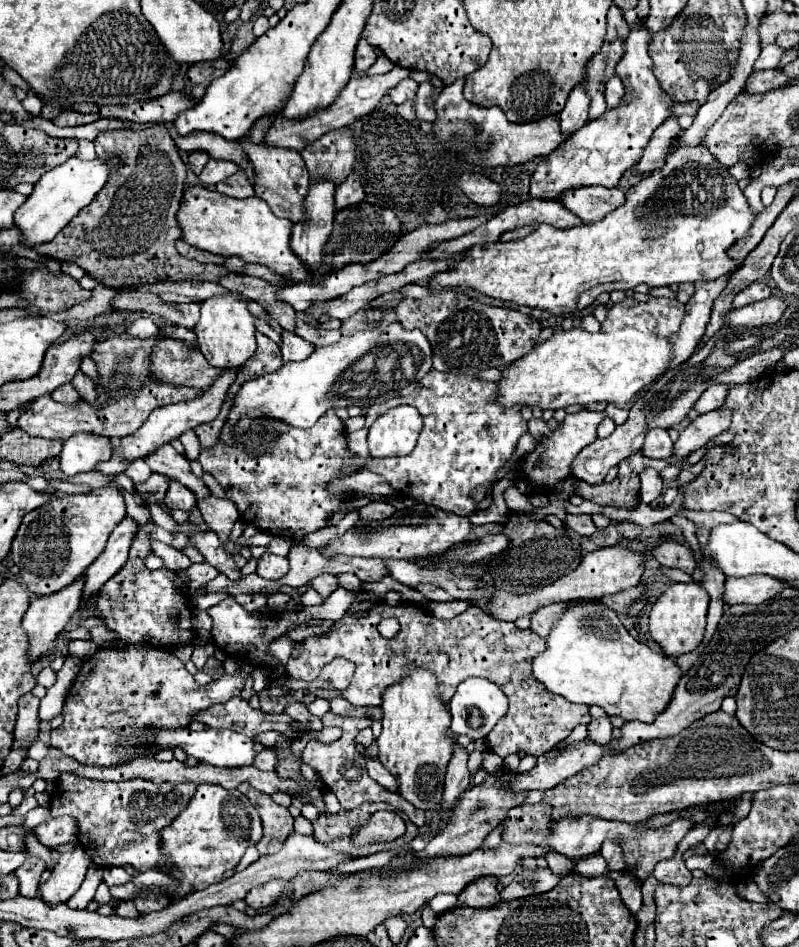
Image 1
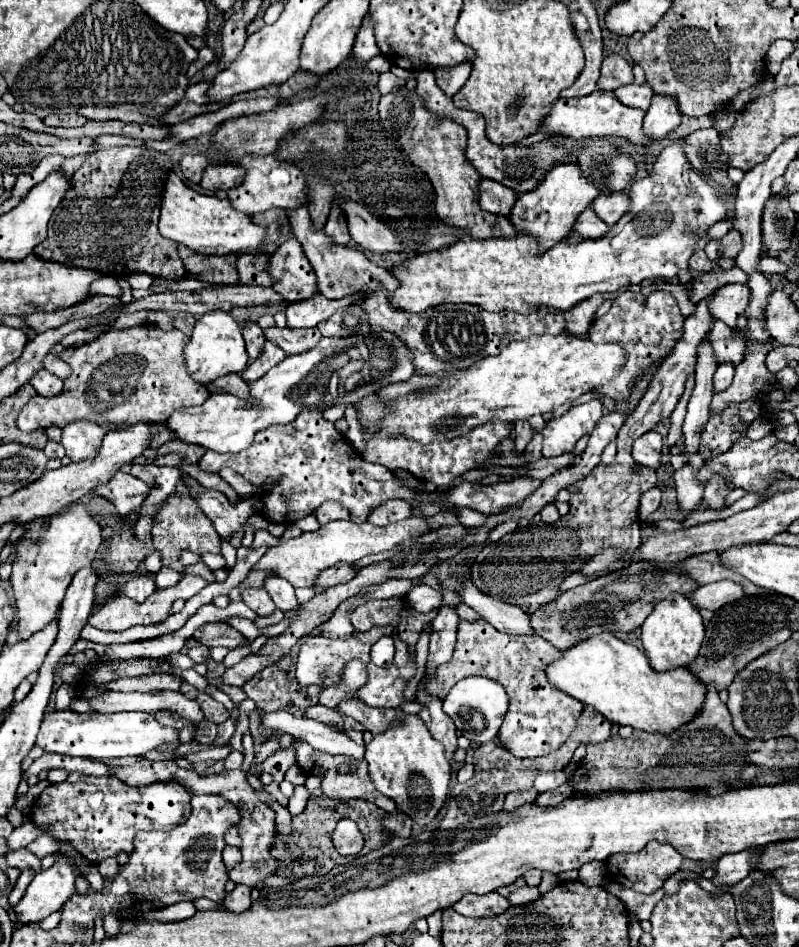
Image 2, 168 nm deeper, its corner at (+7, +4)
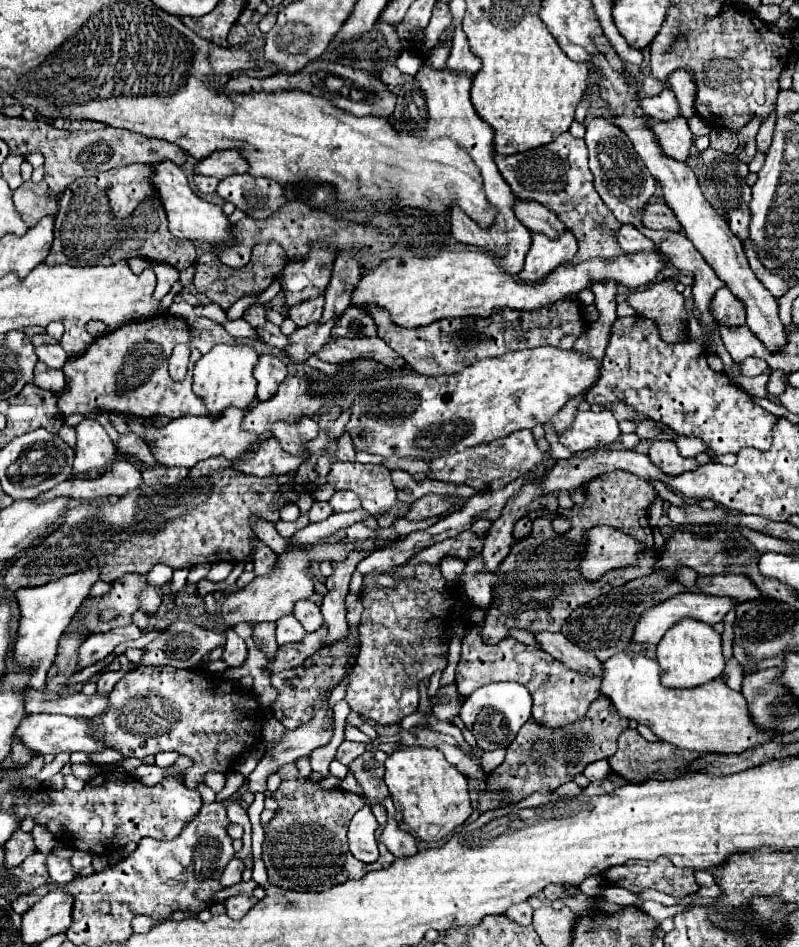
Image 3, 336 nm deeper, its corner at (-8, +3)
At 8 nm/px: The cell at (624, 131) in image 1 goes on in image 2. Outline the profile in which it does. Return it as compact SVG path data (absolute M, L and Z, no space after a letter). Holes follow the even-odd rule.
M576 163L558 165L552 171L548 171L546 179L534 191L518 197L510 213L510 221L516 233L526 233L534 237L538 241L538 253L544 253L546 249L554 247L556 243L568 237L576 217L594 201L594 197L598 197L598 193L600 191L582 177Z

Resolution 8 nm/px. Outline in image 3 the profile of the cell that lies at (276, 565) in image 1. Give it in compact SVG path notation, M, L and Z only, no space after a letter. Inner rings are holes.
M299 600L295 602L295 612L293 616L303 624L303 628L307 632L315 632L321 624L323 624L323 616L321 616L321 610L315 602L311 600Z

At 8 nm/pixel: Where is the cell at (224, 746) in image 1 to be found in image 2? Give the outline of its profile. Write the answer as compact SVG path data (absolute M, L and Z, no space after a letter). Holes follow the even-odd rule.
M70 709L52 711L44 717L36 745L48 753L62 753L70 757L86 759L114 759L126 755L144 755L162 743L176 743L178 731L156 725L156 719L148 713L74 713Z

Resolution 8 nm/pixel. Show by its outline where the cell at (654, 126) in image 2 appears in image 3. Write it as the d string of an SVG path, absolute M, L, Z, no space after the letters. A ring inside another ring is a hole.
M685 70L673 72L669 76L669 86L675 92L681 116L689 120L695 114L695 84L691 80L691 74L687 74Z

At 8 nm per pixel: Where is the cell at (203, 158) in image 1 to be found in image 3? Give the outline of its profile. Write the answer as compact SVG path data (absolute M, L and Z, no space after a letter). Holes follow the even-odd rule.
M195 174L195 184L197 184L197 188L203 192L203 194L207 194L207 192L215 192L217 190L217 184L219 184L219 180L217 178L211 178L211 176L203 176L203 174Z

